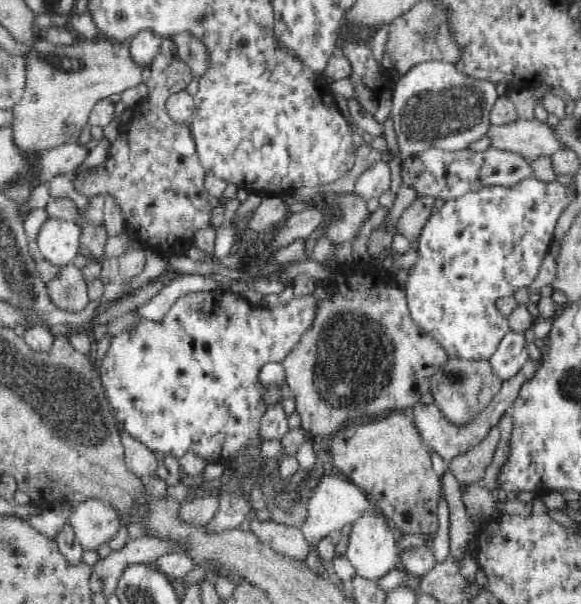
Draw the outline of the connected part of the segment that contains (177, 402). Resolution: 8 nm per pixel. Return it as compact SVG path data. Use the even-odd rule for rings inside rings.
M320 284L316 290L308 296L302 298L291 299L286 304L276 306L265 310L263 308L251 306L239 294L226 294L221 290L211 292L190 292L186 296L182 296L176 300L176 303L170 308L169 312L164 316L161 322L150 321L149 319L140 319L132 328L120 332L112 338L110 349L106 354L106 358L98 364L98 374L101 377L101 383L105 390L105 396L110 406L113 408L114 416L117 425L126 430L133 438L146 445L153 453L160 452L165 456L175 456L180 459L186 452L193 452L205 458L209 463L228 465L234 456L238 456L240 452L244 452L244 448L248 448L248 444L259 446L261 443L260 437L260 422L264 412L268 410L268 405L262 403L262 394L264 394L264 384L258 379L261 368L268 363L282 363L285 355L288 355L294 347L297 346L297 341L305 334L312 318L314 318L314 310L317 299L320 299L325 294L325 288Z

